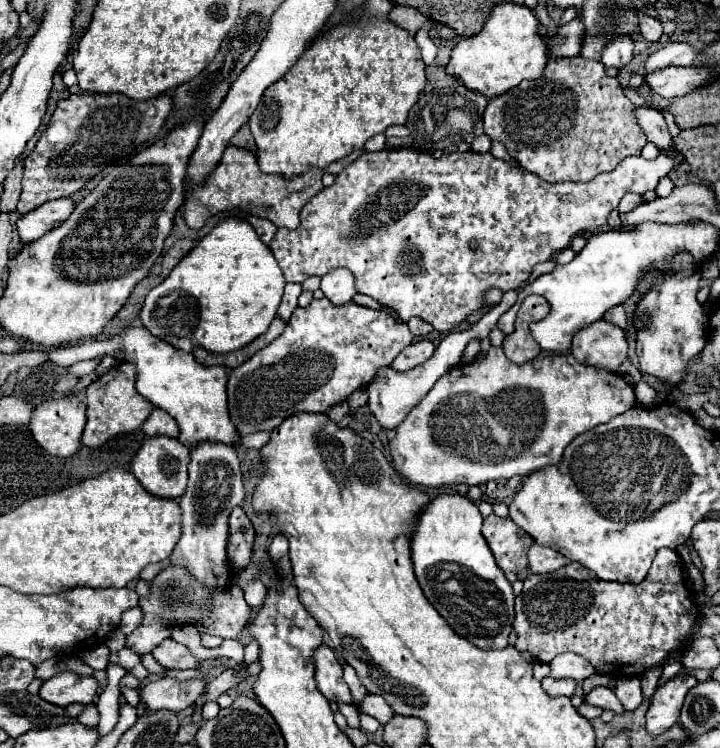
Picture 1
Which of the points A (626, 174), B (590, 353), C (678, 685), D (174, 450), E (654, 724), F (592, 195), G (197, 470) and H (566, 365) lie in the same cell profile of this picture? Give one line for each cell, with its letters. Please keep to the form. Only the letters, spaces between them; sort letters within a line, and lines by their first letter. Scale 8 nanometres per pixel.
A F
B
C E
D
G
H

